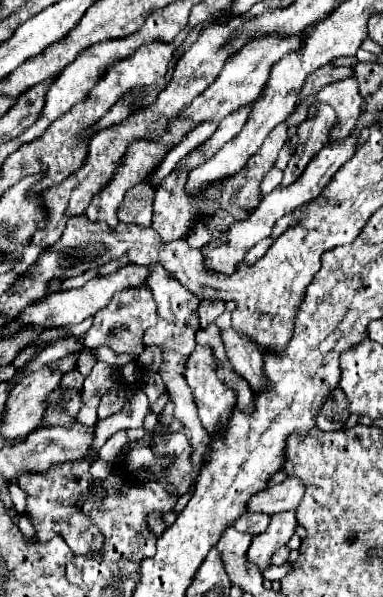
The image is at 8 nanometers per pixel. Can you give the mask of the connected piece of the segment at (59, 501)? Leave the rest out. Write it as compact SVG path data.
M70 461L70 463L60 463L58 467L52 467L50 471L42 475L24 475L18 479L18 485L28 493L28 505L26 513L30 515L34 527L36 527L36 537L38 541L48 541L54 535L62 535L74 555L86 555L94 553L102 547L104 535L100 529L86 519L84 515L78 515L74 509L78 505L78 499L82 499L82 491L90 487L90 463L88 461Z

